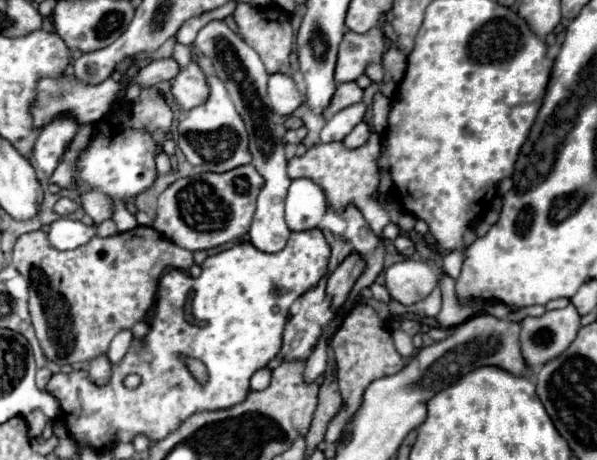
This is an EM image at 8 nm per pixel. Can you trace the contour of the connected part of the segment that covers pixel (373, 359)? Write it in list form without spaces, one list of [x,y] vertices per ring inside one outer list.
[[[356,305],[342,319],[338,331],[330,339],[330,345],[332,345],[334,353],[336,353],[338,385],[340,385],[340,393],[344,397],[344,405],[336,413],[336,417],[332,417],[332,421],[328,423],[328,431],[326,431],[324,441],[326,443],[336,443],[338,437],[340,437],[342,427],[354,415],[354,411],[360,407],[362,393],[364,393],[366,385],[370,385],[374,379],[398,373],[404,367],[404,359],[394,349],[392,333],[384,327],[384,323],[380,321],[380,317],[376,315],[376,311],[370,305]]]

